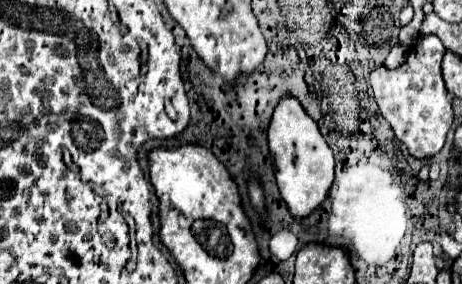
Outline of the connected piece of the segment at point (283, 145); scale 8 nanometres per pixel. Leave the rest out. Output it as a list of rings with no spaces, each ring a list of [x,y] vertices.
[[[287,96],[273,112],[269,126],[269,150],[275,162],[275,178],[279,194],[285,200],[289,214],[299,220],[317,210],[329,196],[335,178],[335,158],[331,146],[321,136],[317,124],[305,114],[303,106]]]

